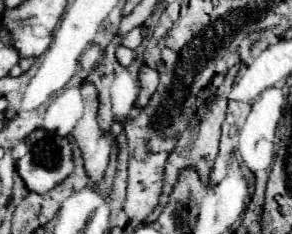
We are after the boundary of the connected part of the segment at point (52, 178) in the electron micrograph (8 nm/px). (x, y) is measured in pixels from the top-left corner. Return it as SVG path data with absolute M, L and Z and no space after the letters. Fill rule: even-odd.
M36 130L26 138L28 152L16 164L28 190L44 194L62 182L74 168L68 138Z

